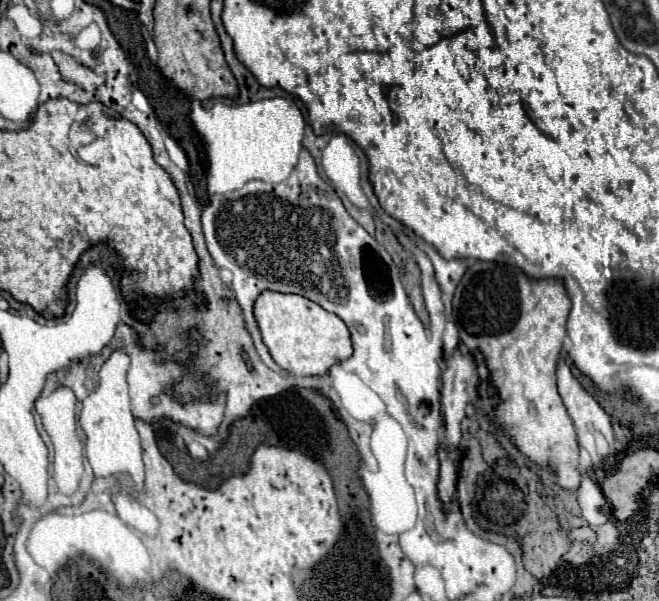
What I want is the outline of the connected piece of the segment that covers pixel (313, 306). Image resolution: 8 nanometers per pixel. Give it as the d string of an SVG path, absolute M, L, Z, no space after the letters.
M265 291L255 301L255 317L275 363L295 377L323 377L329 369L353 355L353 343L343 319L301 295Z

